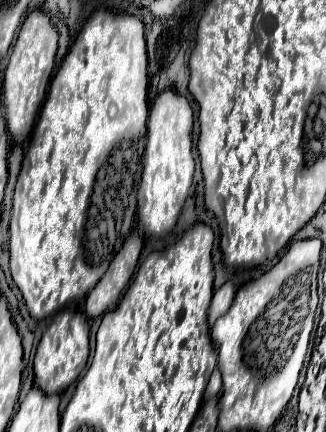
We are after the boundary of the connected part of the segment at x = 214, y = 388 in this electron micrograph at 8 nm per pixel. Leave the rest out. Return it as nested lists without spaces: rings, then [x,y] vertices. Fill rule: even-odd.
[[[216,368],[216,370],[212,372],[212,378],[210,378],[208,386],[206,386],[204,400],[208,400],[208,398],[214,398],[214,396],[220,396],[220,392],[222,392],[222,376],[220,376],[220,370]]]

